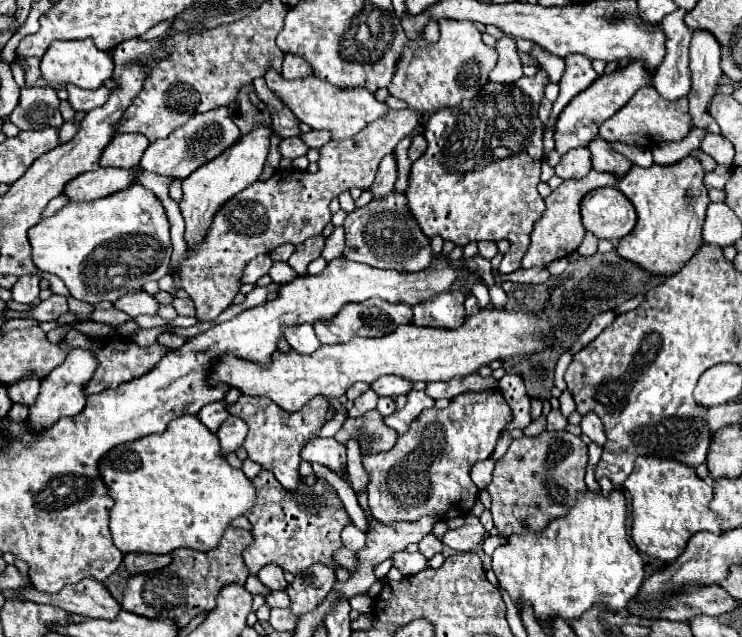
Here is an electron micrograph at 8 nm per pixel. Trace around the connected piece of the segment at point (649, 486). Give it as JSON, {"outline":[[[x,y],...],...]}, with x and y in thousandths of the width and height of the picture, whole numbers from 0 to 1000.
{"outline":[[[861,716],[856,722],[853,744],[842,754],[840,763],[850,776],[850,845],[867,870],[894,882],[907,882],[923,863],[929,845],[937,835],[956,832],[972,838],[969,816],[956,797],[961,785],[961,763],[947,757],[937,738],[926,735],[923,728]]]}

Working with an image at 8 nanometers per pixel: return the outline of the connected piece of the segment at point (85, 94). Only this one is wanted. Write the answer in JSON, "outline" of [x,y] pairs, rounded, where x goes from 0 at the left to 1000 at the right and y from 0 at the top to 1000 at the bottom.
{"outline":[[[98,132],[90,135],[90,144],[93,144],[93,163],[98,166],[98,173],[112,173],[112,176],[120,176],[136,163],[142,163],[142,157],[147,154],[147,141],[142,135],[131,138],[131,141],[112,141],[112,138],[104,138]]]}

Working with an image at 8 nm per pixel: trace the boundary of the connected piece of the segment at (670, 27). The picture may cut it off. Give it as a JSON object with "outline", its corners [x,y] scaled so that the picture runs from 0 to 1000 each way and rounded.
{"outline":[[[912,13],[907,22],[891,31],[891,41],[899,53],[899,85],[891,104],[885,107],[880,135],[899,157],[912,157],[918,151],[926,151],[931,138],[926,78],[934,47],[923,38],[920,31],[923,22],[926,22],[923,16]]]}

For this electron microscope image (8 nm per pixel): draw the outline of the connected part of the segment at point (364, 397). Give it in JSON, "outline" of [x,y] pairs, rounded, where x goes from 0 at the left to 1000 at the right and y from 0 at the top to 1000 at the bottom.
{"outline":[[[497,609],[495,615],[489,615],[489,619],[478,628],[476,641],[470,644],[470,653],[473,653],[473,656],[484,656],[484,653],[489,653],[492,647],[505,644],[505,637],[508,637],[508,625],[511,625],[511,622]]]}

